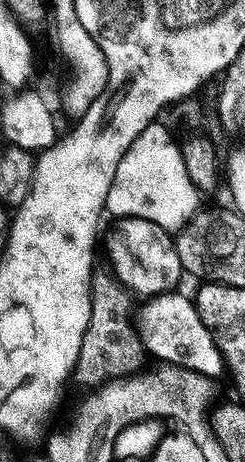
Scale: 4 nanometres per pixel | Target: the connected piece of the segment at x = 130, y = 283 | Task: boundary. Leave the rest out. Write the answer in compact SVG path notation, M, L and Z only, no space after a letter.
M118 219L115 227L110 232L105 232L104 247L106 243L106 255L110 258L109 270L115 279L127 292L135 296L153 297L164 295L175 290L174 287L181 279L184 279L184 272L180 265L180 257L176 246L176 239L169 231L165 231L160 225L156 225L147 219Z

